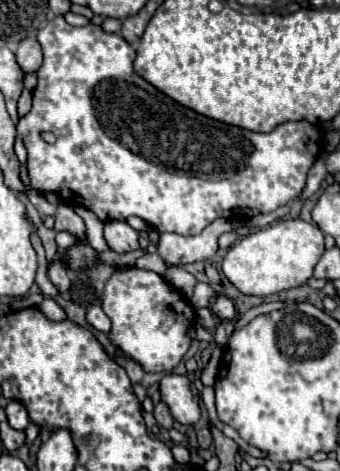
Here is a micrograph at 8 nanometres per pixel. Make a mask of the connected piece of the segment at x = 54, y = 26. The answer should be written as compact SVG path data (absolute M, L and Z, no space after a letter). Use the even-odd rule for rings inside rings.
M56 16L36 38L44 52L44 64L36 74L38 84L32 98L32 110L16 124L18 136L28 150L30 182L36 190L54 192L62 202L66 194L66 198L92 210L102 222L138 216L156 232L194 236L216 218L250 220L260 212L272 212L296 198L304 188L308 168L314 164L316 154L322 151L320 143L324 142L324 129L304 120L284 122L270 134L244 128L232 132L230 124L204 118L194 110L180 106L136 76L132 70L136 52L124 38L106 34L96 24L78 28L66 24L62 16ZM42 132L52 132L56 144L46 144Z

